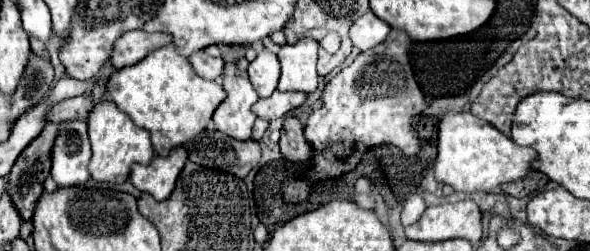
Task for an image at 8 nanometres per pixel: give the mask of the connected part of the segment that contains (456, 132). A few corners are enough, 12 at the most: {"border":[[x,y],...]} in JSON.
{"border":[[471,112],[437,122],[435,180],[493,192],[535,152]]}

